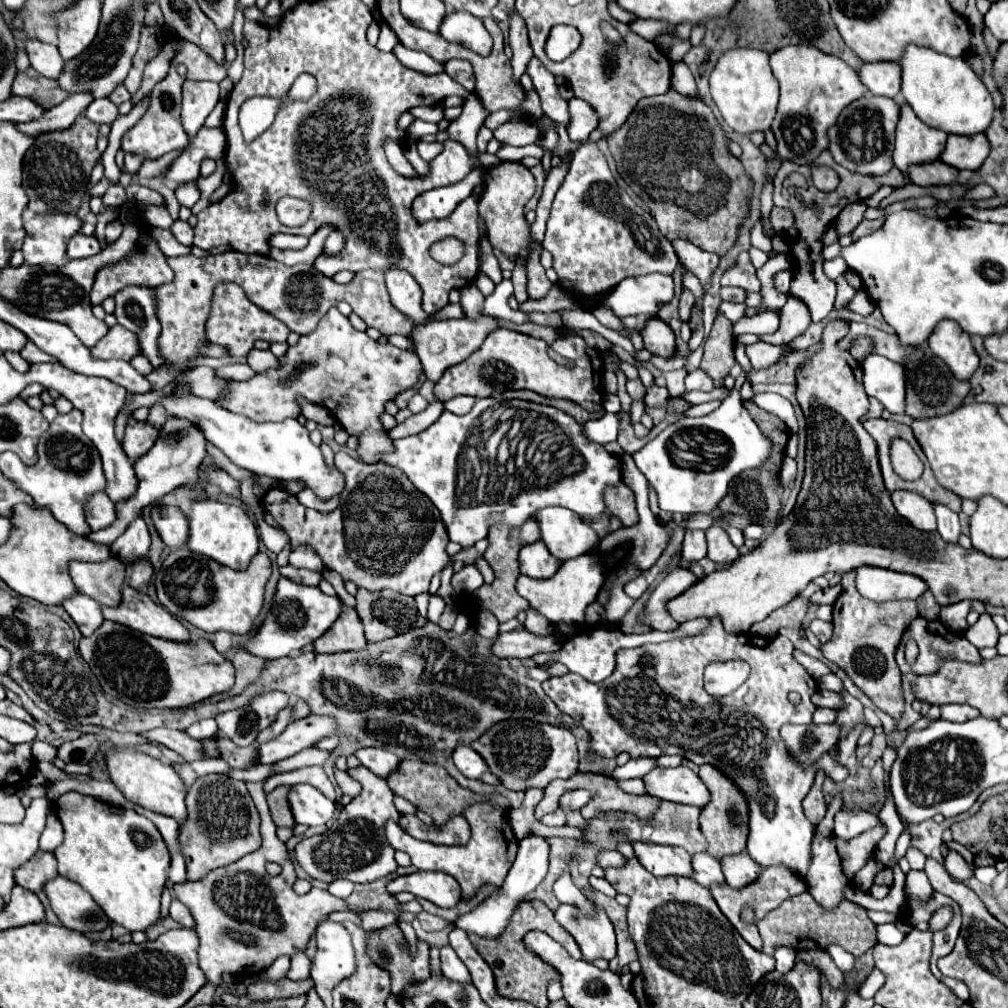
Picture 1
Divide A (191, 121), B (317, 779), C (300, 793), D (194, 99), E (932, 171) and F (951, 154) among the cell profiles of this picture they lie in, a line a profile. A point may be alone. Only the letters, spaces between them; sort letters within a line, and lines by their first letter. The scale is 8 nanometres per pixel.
A D
B
C
E
F

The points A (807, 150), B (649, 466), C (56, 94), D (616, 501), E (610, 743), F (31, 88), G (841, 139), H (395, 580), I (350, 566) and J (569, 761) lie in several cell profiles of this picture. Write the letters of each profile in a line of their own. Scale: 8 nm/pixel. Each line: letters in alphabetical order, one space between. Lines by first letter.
A
B
C F
D
E
G
H I
J

